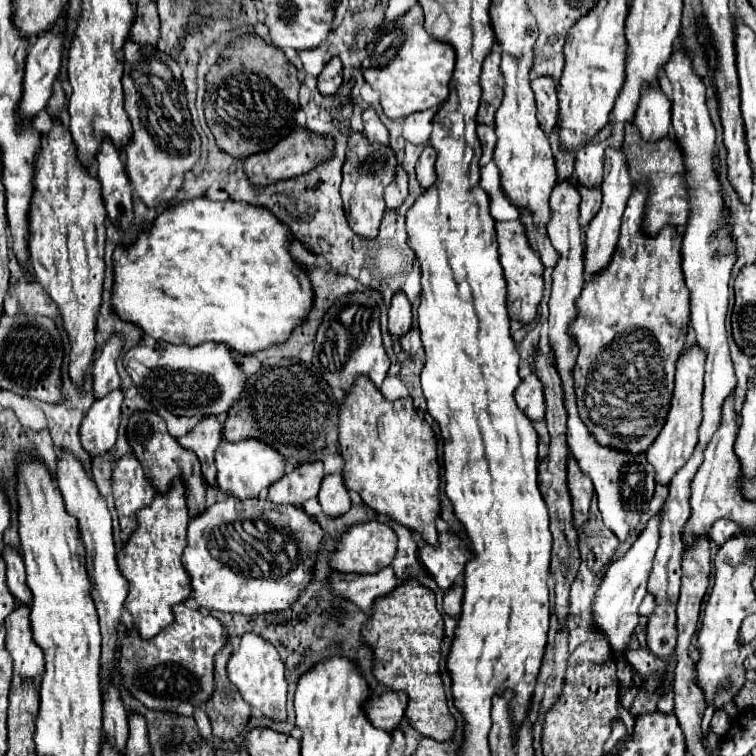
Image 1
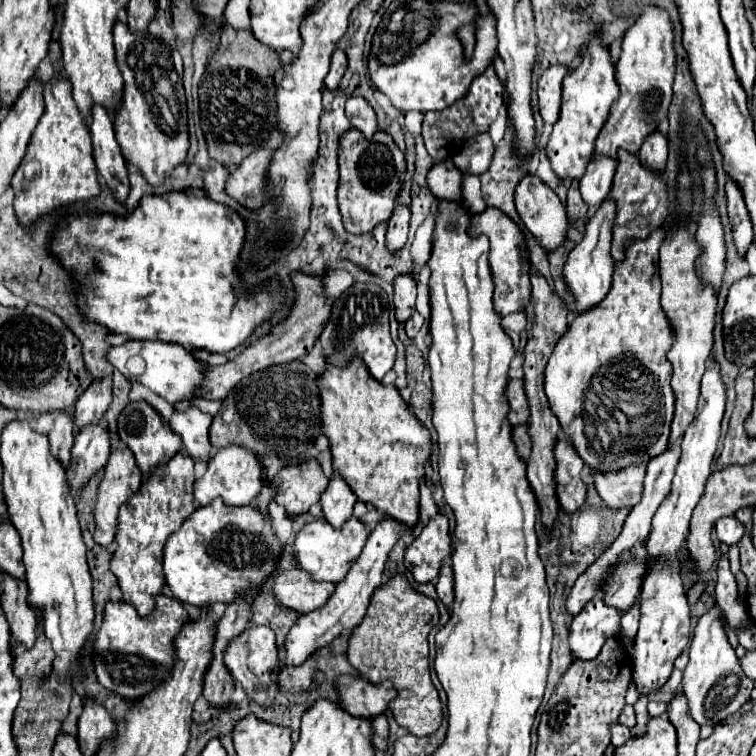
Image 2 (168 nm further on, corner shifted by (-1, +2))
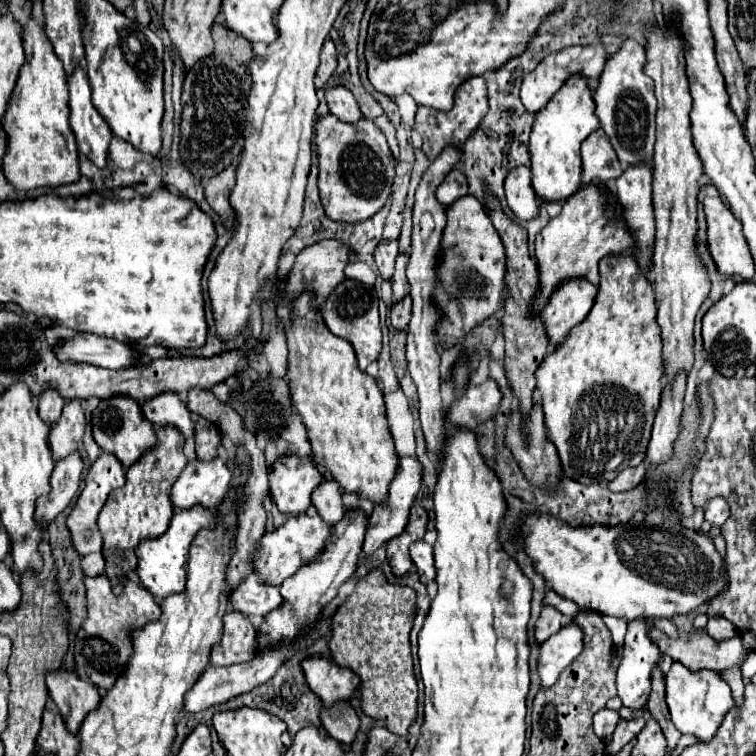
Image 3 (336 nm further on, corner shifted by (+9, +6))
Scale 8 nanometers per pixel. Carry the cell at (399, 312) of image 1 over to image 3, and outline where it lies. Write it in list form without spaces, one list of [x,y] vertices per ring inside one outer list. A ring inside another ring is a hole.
[[[399,253],[397,255],[397,263],[395,263],[395,275],[391,279],[391,287],[393,287],[393,303],[401,301],[401,297],[409,295],[409,281],[405,277],[405,265],[409,261],[407,253]]]

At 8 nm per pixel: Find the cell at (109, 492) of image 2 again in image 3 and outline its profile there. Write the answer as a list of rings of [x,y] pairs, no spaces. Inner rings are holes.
[[[101,453],[99,459],[91,465],[87,477],[85,477],[85,487],[81,489],[79,493],[79,499],[73,507],[73,511],[67,515],[67,529],[71,533],[71,541],[73,541],[73,547],[79,555],[89,555],[93,551],[101,551],[103,547],[103,537],[101,537],[101,531],[97,527],[97,515],[101,511],[101,507],[105,505],[109,493],[117,487],[125,485],[125,469],[123,465],[115,459],[115,455],[111,453]]]

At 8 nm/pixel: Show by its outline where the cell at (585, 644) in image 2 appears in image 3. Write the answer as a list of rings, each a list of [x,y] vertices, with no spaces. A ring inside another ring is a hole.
[[[575,623],[561,627],[559,633],[549,637],[549,641],[541,645],[537,659],[541,689],[547,689],[557,681],[559,673],[581,653],[581,647],[583,631]]]

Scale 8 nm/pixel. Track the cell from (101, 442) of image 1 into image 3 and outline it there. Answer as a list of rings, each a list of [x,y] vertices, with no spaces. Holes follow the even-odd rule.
[[[77,451],[55,463],[51,473],[51,491],[37,501],[37,521],[41,521],[41,529],[45,529],[71,503],[81,483],[81,469],[83,461]]]

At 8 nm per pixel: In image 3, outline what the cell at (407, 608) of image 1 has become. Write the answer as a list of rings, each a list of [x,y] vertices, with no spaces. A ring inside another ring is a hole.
[[[381,569],[369,571],[363,579],[357,581],[355,591],[337,607],[335,615],[331,617],[331,639],[329,639],[329,651],[333,661],[339,667],[347,667],[353,673],[359,675],[359,697],[361,697],[361,709],[367,717],[375,721],[383,721],[385,727],[391,733],[397,733],[399,737],[407,735],[409,725],[417,717],[417,681],[413,675],[413,657],[411,657],[411,645],[409,645],[409,631],[413,625],[413,613],[415,613],[415,591],[405,585],[391,585]]]

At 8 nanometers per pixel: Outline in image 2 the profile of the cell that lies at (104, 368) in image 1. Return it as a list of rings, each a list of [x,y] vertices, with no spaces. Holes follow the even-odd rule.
[[[109,375],[93,381],[75,403],[77,429],[81,429],[87,423],[97,423],[105,415],[111,397],[113,397],[113,379]]]

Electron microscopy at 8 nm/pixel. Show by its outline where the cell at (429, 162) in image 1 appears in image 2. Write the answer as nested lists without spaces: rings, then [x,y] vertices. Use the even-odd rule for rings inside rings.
[[[439,161],[435,165],[431,165],[429,173],[427,173],[427,185],[431,189],[431,193],[439,199],[461,199],[461,181],[463,181],[463,173],[459,173],[459,169],[455,169],[453,161]]]

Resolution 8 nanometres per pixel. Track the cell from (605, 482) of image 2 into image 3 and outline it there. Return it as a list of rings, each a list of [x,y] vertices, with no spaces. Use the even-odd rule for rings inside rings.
[[[637,465],[635,469],[625,469],[617,475],[617,479],[613,479],[607,487],[615,493],[619,491],[629,491],[629,489],[635,489],[641,481],[645,479],[645,465]]]

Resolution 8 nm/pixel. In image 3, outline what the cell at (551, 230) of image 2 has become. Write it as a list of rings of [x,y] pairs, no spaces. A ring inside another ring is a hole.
[[[521,165],[517,169],[511,169],[505,179],[505,195],[511,211],[521,219],[529,221],[537,217],[537,195],[531,187],[531,171],[529,167]]]

